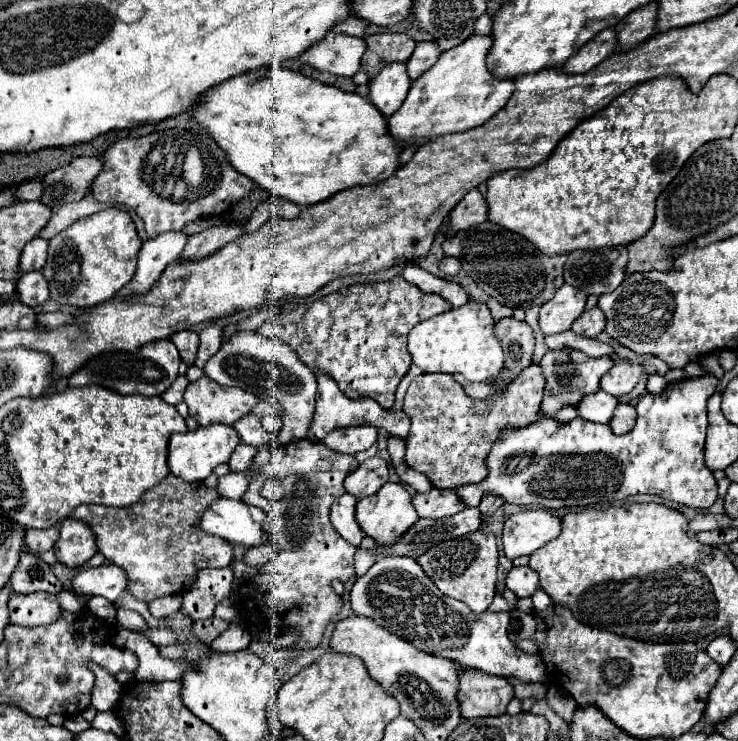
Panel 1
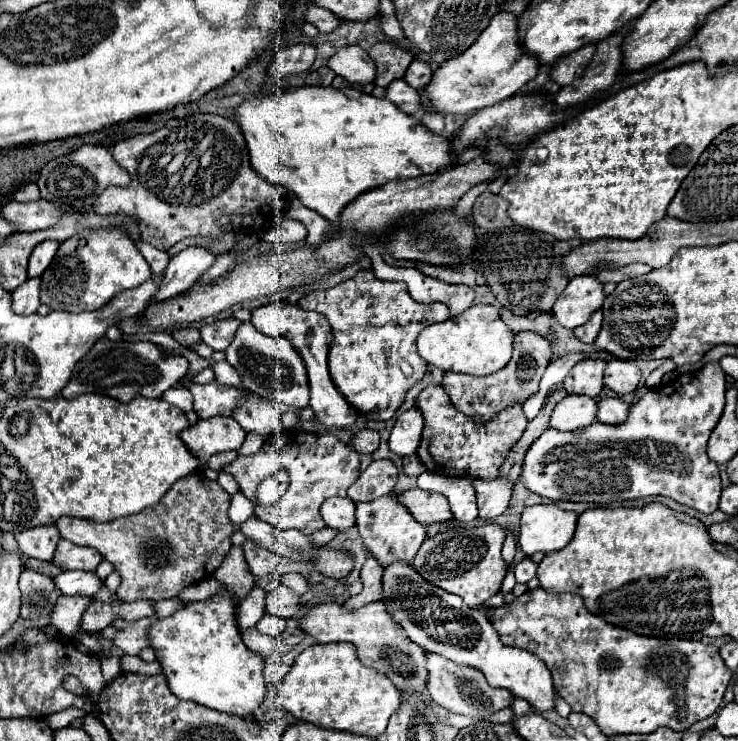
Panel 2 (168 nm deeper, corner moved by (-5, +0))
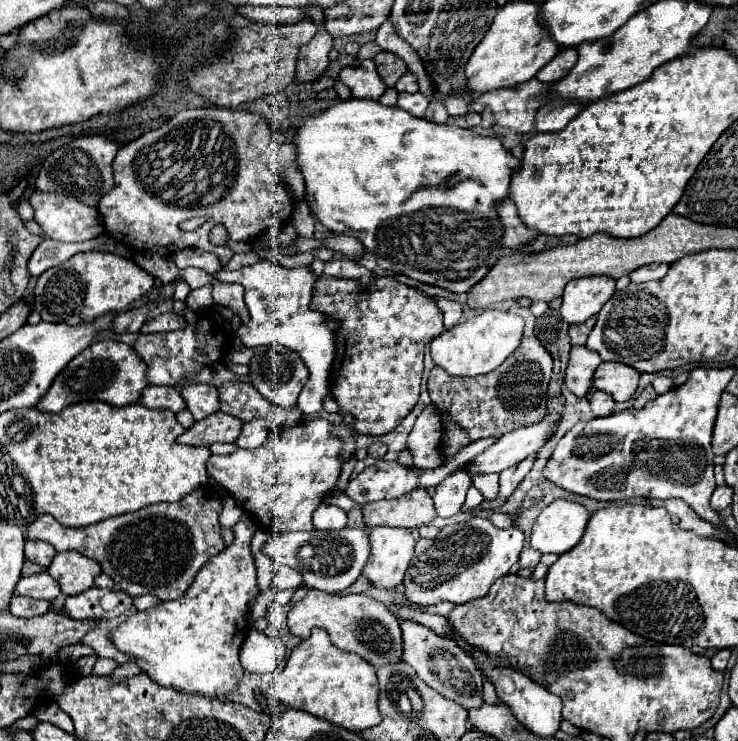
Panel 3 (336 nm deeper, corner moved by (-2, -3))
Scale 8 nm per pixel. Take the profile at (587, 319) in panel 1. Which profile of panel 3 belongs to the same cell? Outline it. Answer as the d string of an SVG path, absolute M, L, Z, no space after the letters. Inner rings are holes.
M592 316L590 320L582 322L582 324L572 324L570 326L570 342L572 346L582 346L590 334L590 330L594 328L594 322L596 322L596 316Z

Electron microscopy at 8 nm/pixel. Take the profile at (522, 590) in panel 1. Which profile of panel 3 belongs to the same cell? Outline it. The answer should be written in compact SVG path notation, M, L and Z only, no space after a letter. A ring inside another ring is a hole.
M526 546L520 554L520 568L534 568L538 562L540 562L540 554Z

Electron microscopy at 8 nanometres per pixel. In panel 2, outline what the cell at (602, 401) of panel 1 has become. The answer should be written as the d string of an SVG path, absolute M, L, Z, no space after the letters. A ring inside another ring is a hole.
M567 395L551 413L549 427L557 431L575 431L595 423L597 401L587 395Z

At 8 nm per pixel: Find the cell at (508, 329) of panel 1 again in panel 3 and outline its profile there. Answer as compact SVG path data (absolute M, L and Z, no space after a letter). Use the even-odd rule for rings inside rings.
M534 336L524 338L514 354L482 378L454 378L442 368L434 366L428 376L428 392L432 404L448 412L454 422L458 422L470 436L470 440L480 440L488 436L506 434L514 428L530 426L540 422L546 410L546 386L552 376L552 356Z

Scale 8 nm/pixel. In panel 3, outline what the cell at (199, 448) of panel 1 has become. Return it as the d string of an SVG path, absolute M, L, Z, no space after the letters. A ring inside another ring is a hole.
M216 412L200 422L194 422L192 428L188 428L182 436L178 436L180 444L188 446L210 446L214 442L234 442L240 436L242 422L238 418Z

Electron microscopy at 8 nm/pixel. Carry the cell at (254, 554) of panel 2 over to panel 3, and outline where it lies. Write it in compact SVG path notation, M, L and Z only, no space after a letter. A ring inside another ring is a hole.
M244 514L240 518L240 522L234 526L232 546L228 546L226 550L222 550L222 554L214 556L208 564L204 564L192 586L180 598L162 602L160 606L146 612L136 612L112 632L112 642L122 652L126 652L142 668L142 672L154 678L154 682L158 682L160 686L178 688L186 694L192 692L210 698L224 698L226 694L232 694L238 688L238 682L244 674L244 668L238 660L238 652L246 638L244 628L248 628L248 602L258 594L256 562L250 548L250 540L258 530L258 524L252 522L256 520L250 514Z

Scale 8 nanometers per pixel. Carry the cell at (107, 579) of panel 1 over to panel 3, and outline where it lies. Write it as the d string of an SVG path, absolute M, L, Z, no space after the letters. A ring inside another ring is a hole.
M42 572L42 574L20 578L14 594L44 598L44 600L56 600L62 594L62 590L58 590L58 582L54 582L54 578L50 578L48 572Z

